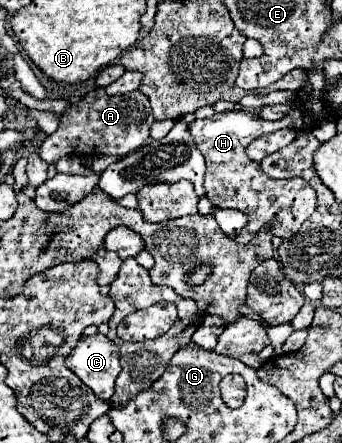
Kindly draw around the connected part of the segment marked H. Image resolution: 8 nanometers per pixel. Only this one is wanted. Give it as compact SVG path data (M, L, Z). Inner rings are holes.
M297 96L300 102L293 104L294 112L278 122L266 122L256 114L248 114L242 110L218 112L208 120L194 120L188 124L188 132L192 134L196 148L206 158L206 198L216 208L238 208L248 216L248 224L234 236L238 244L248 244L264 226L270 226L268 232L280 238L292 238L300 226L312 216L316 206L316 192L302 178L294 180L272 180L262 170L260 164L252 162L244 150L246 146L260 138L262 134L276 132L280 128L302 130L304 126L316 126L320 120L310 112L310 96ZM274 220L274 224L272 224Z

